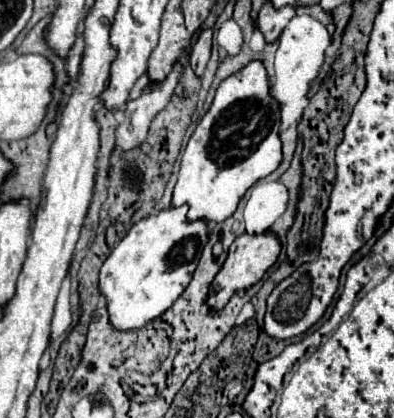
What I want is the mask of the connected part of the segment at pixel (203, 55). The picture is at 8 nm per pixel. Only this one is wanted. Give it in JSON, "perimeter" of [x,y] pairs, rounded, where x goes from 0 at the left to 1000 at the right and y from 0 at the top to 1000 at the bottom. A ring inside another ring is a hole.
{"perimeter":[[[536,69],[515,74],[515,79],[505,84],[505,93],[500,93],[500,103],[490,108],[485,132],[480,132],[485,165],[495,170],[500,184],[515,179],[515,165],[520,165],[520,156],[525,156],[525,146],[530,146],[530,127],[536,127],[536,79],[541,79]]]}

